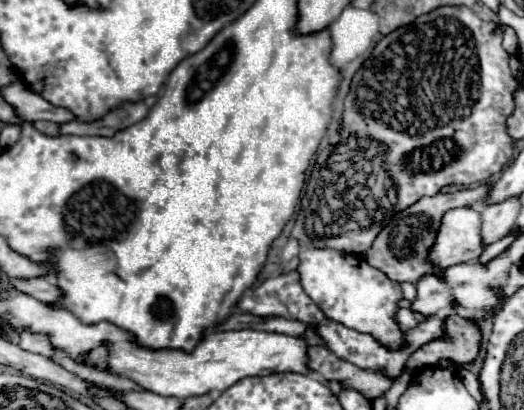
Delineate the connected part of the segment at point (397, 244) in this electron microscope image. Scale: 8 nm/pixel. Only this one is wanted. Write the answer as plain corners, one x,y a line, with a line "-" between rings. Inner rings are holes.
478,185
476,189
462,189
462,191
456,191
456,193
438,193
438,195
432,195
432,197
422,197
420,201
416,201
414,205
406,207
404,211
400,211
392,223
388,223
380,233
378,237
374,239
372,247
364,253
364,259
386,271
386,275
390,275
390,279
394,281
410,281
410,283
418,283
424,275
440,275
442,269
438,269
436,265
428,263
428,253
436,241
436,235
440,231
440,221
442,221
442,215
448,211
448,209
454,209
454,207
474,207
474,205
482,205
486,195
490,193
492,185

